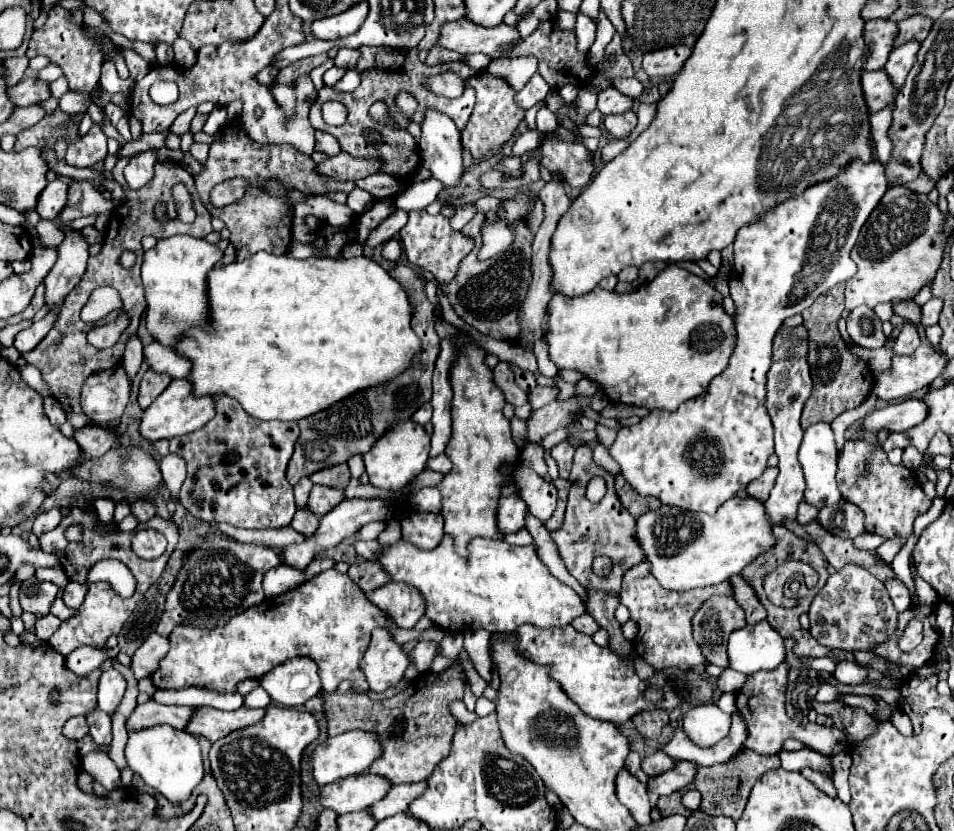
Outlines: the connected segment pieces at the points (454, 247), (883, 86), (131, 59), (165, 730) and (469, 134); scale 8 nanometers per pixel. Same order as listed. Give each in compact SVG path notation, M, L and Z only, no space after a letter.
M426 210L408 212L408 224L400 230L400 236L402 236L402 244L404 244L404 252L406 252L408 262L412 266L420 266L420 268L426 268L428 272L432 272L434 278L440 284L450 282L456 276L456 270L458 270L460 260L474 246L472 238L464 236L462 232L452 230L450 222L442 214L430 216Z
M884 70L864 72L862 74L862 90L864 90L864 100L868 102L870 116L874 112L882 110L884 106L888 106L888 102L892 102L894 94L896 94L888 80L888 74Z
M122 48L122 56L126 58L126 66L130 68L130 78L132 78L134 82L142 80L142 78L148 74L150 64L148 64L140 54L136 54L132 48Z
M154 726L128 736L126 744L128 768L142 776L142 780L166 796L172 804L180 804L190 798L192 790L204 778L204 762L198 738L186 730L176 730L172 726Z
M486 70L472 76L468 84L476 90L476 106L466 128L462 130L462 146L472 154L472 158L484 158L488 152L504 148L506 142L512 140L518 124L524 120L524 108L514 102L516 92L508 86L508 82L504 82L504 78L496 78Z

